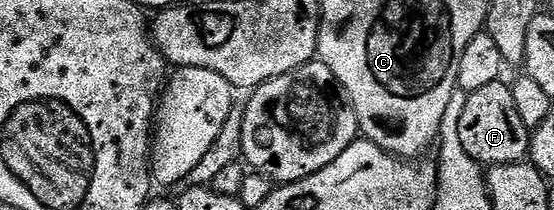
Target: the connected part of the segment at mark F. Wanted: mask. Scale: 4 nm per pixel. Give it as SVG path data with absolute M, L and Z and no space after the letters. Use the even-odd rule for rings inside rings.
M502 80L467 94L467 102L461 111L459 130L465 151L469 151L471 158L484 167L518 165L531 151L532 130L527 129L525 123L521 123L517 106L513 104L511 86Z

